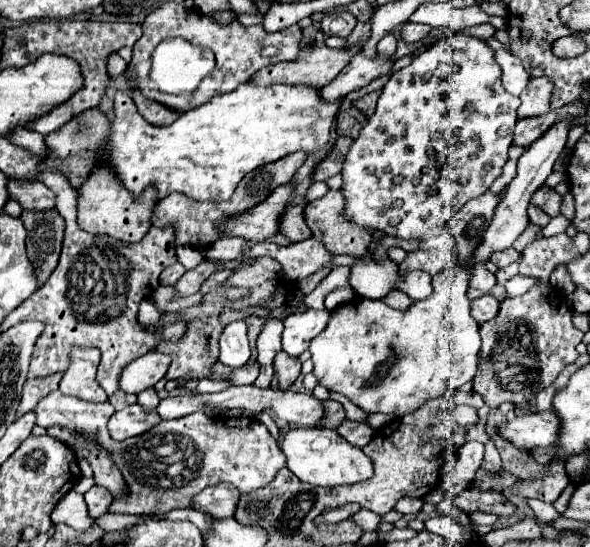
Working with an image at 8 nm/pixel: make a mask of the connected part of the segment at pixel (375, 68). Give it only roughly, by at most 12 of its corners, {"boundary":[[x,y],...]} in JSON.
{"boundary":[[353,55],[345,71],[321,89],[325,103],[337,103],[387,73],[393,59]]}

